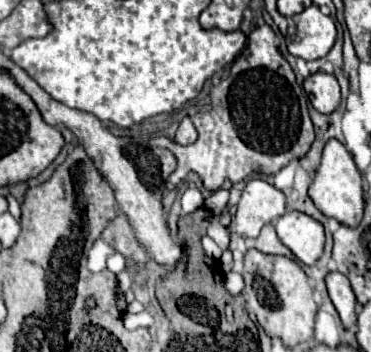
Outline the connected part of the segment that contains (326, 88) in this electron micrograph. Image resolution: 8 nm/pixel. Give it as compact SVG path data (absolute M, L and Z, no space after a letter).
M315 72L311 74L305 84L303 84L313 108L321 114L331 114L339 102L341 102L341 90L339 90L339 82L333 74L323 74L323 72Z

